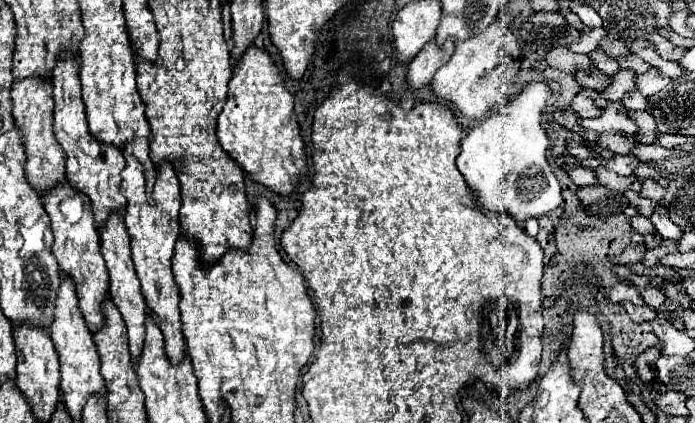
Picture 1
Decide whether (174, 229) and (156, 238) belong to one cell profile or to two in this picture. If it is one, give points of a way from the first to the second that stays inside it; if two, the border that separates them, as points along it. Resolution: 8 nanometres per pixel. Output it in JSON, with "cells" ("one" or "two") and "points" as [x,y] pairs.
{"cells":"one","points":[[162,228]]}

